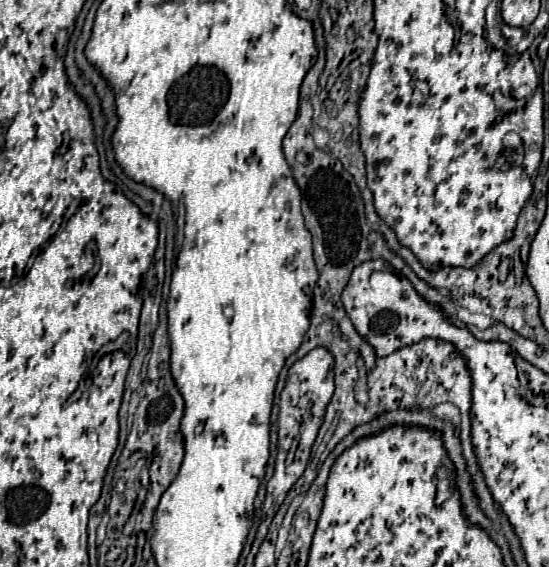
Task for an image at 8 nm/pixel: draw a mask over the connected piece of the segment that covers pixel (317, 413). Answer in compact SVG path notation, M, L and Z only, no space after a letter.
M322 346L310 350L304 358L296 360L290 370L288 370L288 378L286 378L286 386L282 390L280 396L280 414L278 414L278 456L276 456L276 468L274 468L274 476L268 482L270 492L266 490L266 500L262 504L264 510L264 520L258 528L258 538L264 538L278 506L284 502L288 490L292 488L292 484L302 476L308 456L310 456L310 448L314 444L314 438L318 434L318 428L322 424L326 406L332 398L334 392L334 372L332 372L332 354L324 352Z

